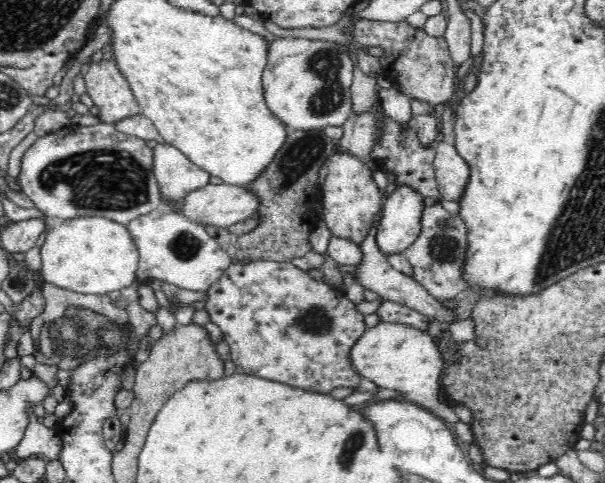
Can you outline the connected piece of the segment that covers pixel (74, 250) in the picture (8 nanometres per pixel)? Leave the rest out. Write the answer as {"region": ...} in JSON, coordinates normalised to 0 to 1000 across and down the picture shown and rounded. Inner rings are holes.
{"region":[[[126,449],[121,453],[106,455],[104,460],[96,460],[96,464],[89,464],[73,493],[76,493],[76,499],[66,520],[69,536],[68,571],[71,584],[83,584],[83,588],[93,588],[93,592],[99,592],[99,596],[122,600],[122,605],[132,605],[132,609],[179,609],[179,605],[188,609],[190,600],[197,600],[198,609],[198,602],[203,596],[215,592],[228,580],[225,567],[230,549],[228,511],[221,501],[221,491],[215,487],[215,478],[212,478],[212,468],[208,464],[192,462],[187,460],[187,455],[172,449]]]}

